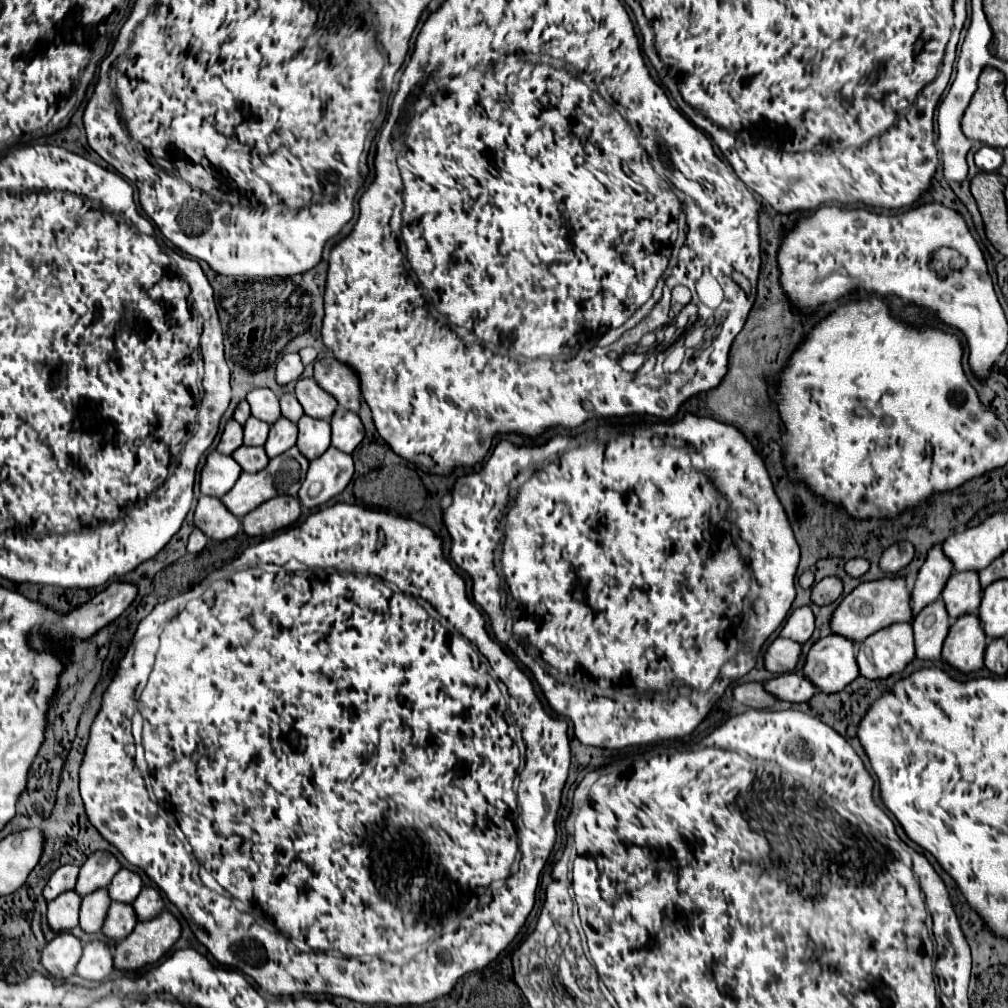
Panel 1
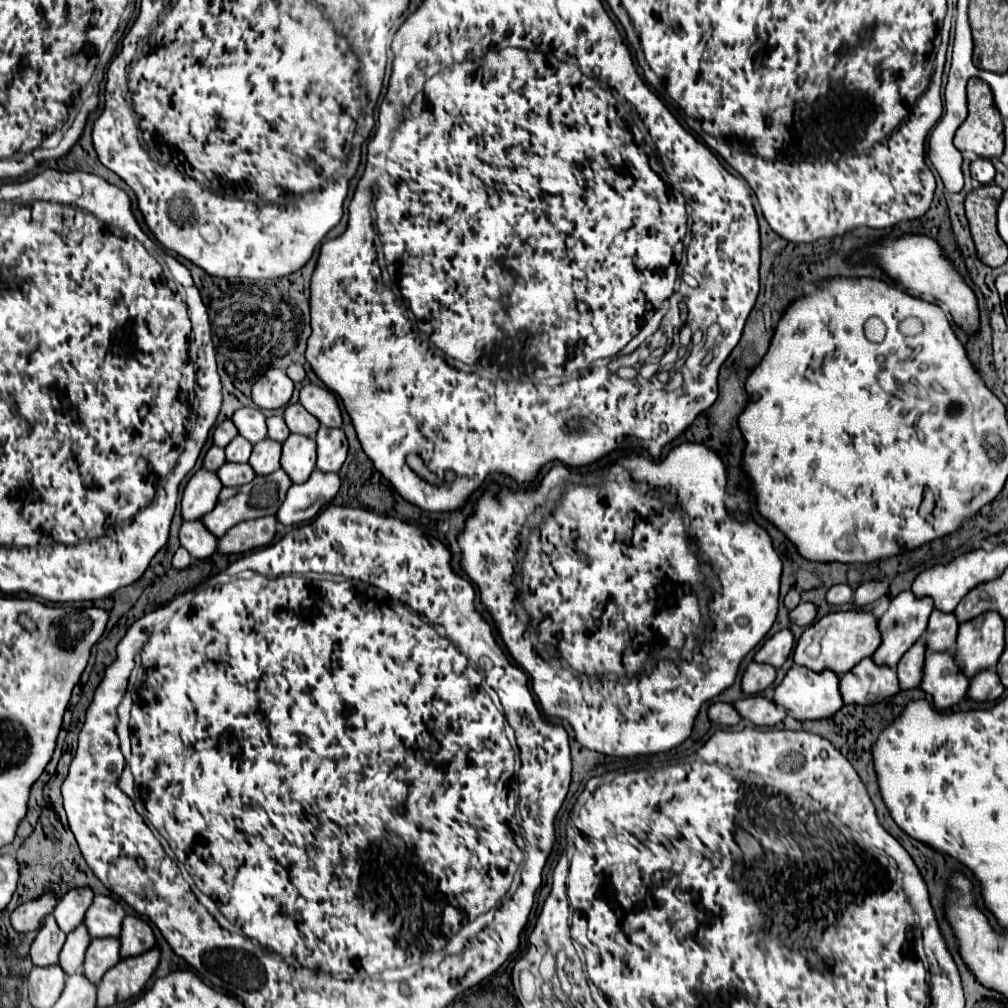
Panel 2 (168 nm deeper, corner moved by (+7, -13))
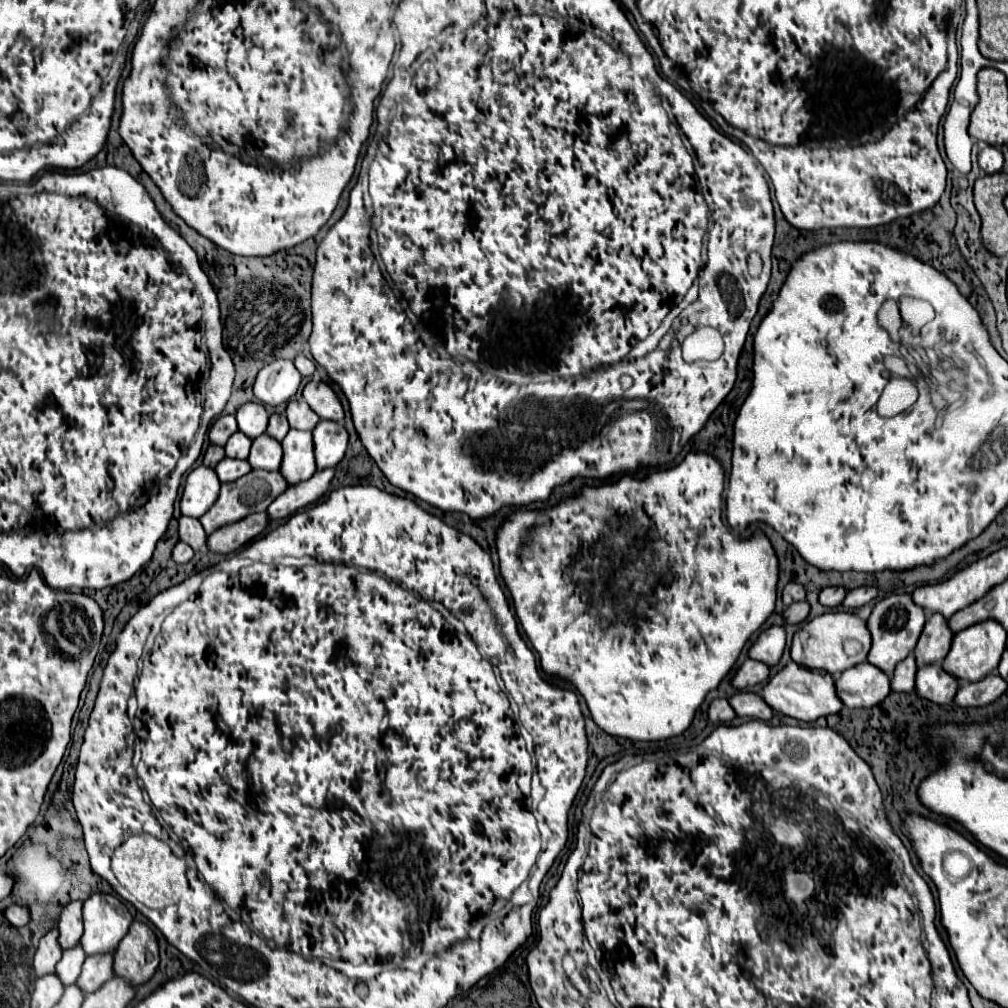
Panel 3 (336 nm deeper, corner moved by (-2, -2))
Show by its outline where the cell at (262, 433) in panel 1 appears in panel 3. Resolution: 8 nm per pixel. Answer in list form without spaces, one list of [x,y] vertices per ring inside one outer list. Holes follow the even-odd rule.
[[[236,431],[236,433],[228,439],[228,443],[224,445],[226,457],[232,457],[232,459],[248,459],[250,445],[252,445],[252,441],[250,441],[244,433]]]

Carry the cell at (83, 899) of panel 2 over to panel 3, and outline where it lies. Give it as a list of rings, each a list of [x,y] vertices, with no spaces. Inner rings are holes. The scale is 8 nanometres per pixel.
[[[74,901],[70,905],[64,907],[60,921],[58,921],[58,943],[62,947],[62,951],[72,949],[78,945],[80,937],[82,937],[82,903]]]

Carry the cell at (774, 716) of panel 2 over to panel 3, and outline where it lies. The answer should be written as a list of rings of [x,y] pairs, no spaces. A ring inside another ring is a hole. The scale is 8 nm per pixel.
[[[736,693],[728,701],[730,701],[730,707],[734,707],[738,717],[750,717],[760,721],[772,719],[772,709],[756,693]]]

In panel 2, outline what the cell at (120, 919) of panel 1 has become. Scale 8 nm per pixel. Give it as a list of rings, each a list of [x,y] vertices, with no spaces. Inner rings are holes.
[[[93,938],[85,954],[85,976],[97,984],[101,976],[121,960],[119,948],[119,938]]]

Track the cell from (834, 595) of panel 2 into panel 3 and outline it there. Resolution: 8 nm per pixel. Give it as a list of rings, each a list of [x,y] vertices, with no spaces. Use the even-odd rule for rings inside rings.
[[[826,587],[826,589],[820,591],[818,601],[824,607],[838,607],[842,603],[844,595],[846,595],[846,589],[844,587]]]

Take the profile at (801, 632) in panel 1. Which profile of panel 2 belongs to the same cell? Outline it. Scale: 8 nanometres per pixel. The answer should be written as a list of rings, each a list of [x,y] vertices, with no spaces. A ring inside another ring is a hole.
[[[789,628],[779,630],[759,648],[759,652],[755,654],[755,662],[767,662],[775,668],[781,668],[789,654],[793,652],[793,646],[795,646],[793,632]]]

